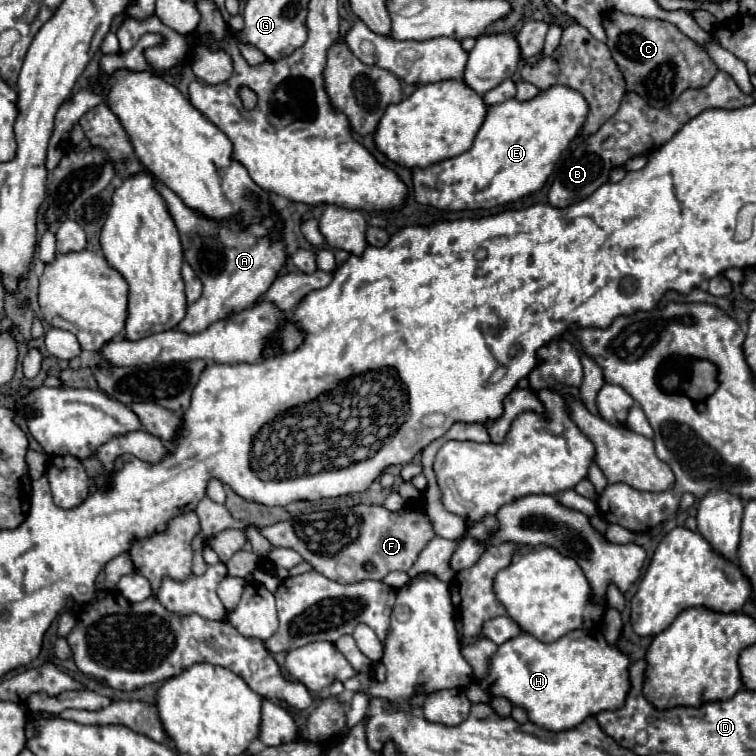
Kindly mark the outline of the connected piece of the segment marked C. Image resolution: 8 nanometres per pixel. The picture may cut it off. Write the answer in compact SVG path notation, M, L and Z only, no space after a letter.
M611 12L607 14L603 26L611 56L625 74L627 90L635 90L651 106L669 106L683 90L703 88L711 82L711 68L717 68L715 62L691 38L681 34L675 24Z

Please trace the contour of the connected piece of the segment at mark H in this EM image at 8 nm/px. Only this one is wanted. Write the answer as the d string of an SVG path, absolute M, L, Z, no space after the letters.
M571 630L551 644L521 632L497 648L489 658L487 676L475 682L491 696L507 698L513 706L523 708L533 724L561 732L601 710L621 708L629 692L627 670L629 658L607 644L599 630Z

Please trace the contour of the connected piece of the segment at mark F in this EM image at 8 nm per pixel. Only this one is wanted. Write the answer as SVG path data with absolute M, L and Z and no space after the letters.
M357 504L353 508L303 514L259 532L273 544L299 552L319 574L339 584L383 580L393 570L411 568L425 544L435 536L423 510L389 512L385 506Z

